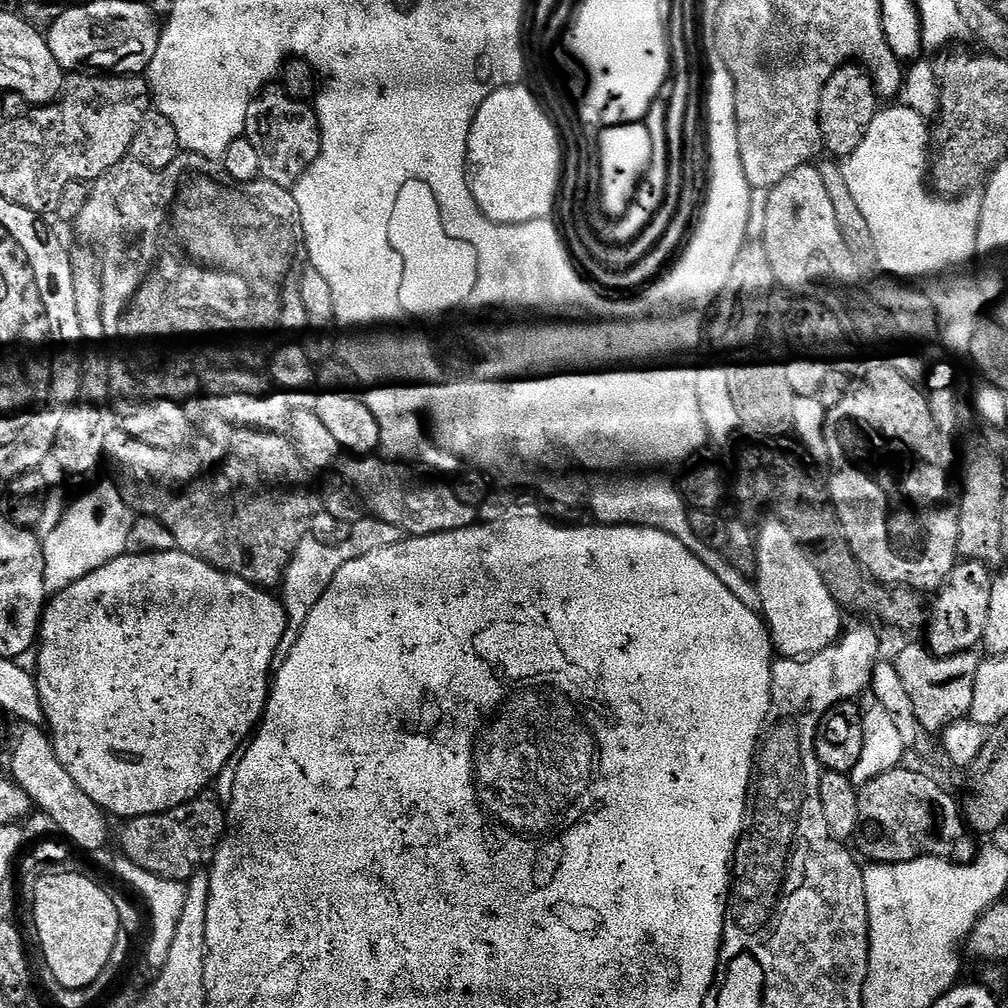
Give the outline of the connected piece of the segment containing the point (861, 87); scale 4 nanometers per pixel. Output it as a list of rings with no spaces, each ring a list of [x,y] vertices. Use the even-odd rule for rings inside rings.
[[[847,63],[837,69],[821,92],[818,102],[818,122],[823,147],[828,148],[833,157],[843,158],[858,150],[858,142],[866,134],[870,122],[878,111],[878,97],[871,75],[859,63]]]

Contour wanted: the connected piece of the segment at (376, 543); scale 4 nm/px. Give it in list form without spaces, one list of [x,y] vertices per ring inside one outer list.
[[[377,520],[367,521],[359,527],[357,532],[360,533],[353,540],[345,539],[335,548],[316,542],[311,534],[305,536],[304,541],[298,546],[296,557],[292,560],[292,565],[286,570],[282,581],[284,613],[288,616],[288,626],[292,630],[284,635],[282,642],[278,642],[278,650],[274,650],[273,669],[282,667],[290,659],[290,653],[294,651],[294,646],[300,637],[299,631],[296,630],[304,627],[306,618],[310,618],[310,610],[314,610],[318,598],[322,598],[322,594],[330,586],[334,575],[338,574],[338,570],[342,570],[342,566],[346,566],[346,562],[358,560],[378,549],[389,548],[390,545],[401,544],[406,538],[404,532],[399,528]]]

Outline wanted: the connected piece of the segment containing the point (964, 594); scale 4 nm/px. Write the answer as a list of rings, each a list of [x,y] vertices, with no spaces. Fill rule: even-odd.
[[[961,561],[948,576],[947,583],[939,591],[932,605],[928,632],[925,641],[928,650],[938,657],[957,656],[977,649],[984,639],[987,615],[990,610],[990,590],[993,589],[993,575],[989,567],[979,561]]]

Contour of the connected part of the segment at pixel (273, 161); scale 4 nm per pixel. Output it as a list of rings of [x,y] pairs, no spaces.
[[[276,86],[269,87],[250,102],[244,135],[250,142],[254,142],[254,150],[258,150],[258,158],[262,162],[261,177],[286,189],[291,189],[304,177],[304,172],[320,153],[320,120],[316,116],[315,107],[303,100],[290,98]]]

